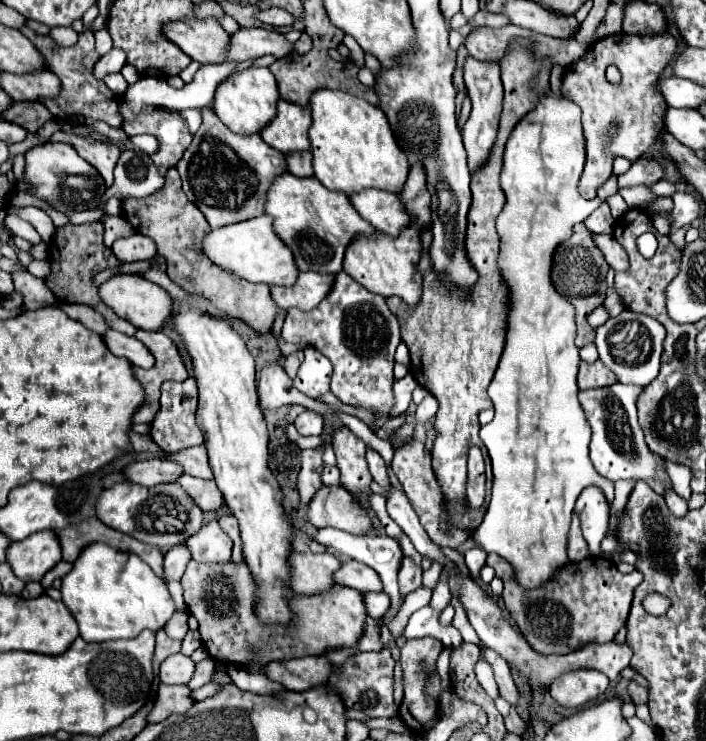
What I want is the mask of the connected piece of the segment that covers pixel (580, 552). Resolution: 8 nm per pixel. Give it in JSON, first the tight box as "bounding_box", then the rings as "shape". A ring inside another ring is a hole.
{"bounding_box":[567,513,589,561],"shape":[[[573,513],[573,521],[571,521],[567,555],[569,555],[571,561],[581,561],[581,559],[589,557],[589,549],[587,549],[587,543],[585,543],[585,539],[583,539],[583,535],[581,535],[581,527],[579,527],[579,517],[577,517],[577,513]]]}

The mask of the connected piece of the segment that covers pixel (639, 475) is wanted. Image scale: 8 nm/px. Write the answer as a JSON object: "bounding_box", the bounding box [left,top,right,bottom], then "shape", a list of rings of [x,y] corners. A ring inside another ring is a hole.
{"bounding_box":[579,383,661,483],"shape":[[[615,383],[611,387],[603,387],[603,389],[579,391],[579,403],[593,429],[591,461],[593,461],[597,473],[611,481],[631,477],[635,481],[655,483],[659,479],[661,461],[645,445],[643,431],[637,423],[637,415],[627,413],[627,409],[635,409],[635,401],[641,395],[641,391],[643,391],[643,387],[639,387],[639,385],[623,385],[623,383]]]}

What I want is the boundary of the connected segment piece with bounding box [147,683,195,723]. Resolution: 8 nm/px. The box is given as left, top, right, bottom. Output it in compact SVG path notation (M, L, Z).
M159 685L159 693L153 705L153 711L149 713L149 723L157 723L167 719L173 713L185 713L189 707L193 707L191 689L187 685Z

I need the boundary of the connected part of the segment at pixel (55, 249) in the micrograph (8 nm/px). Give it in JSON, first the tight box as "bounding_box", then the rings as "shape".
{"bounding_box":[47,223,137,335],"shape":[[[85,223],[85,225],[65,225],[55,231],[55,243],[49,243],[49,263],[51,263],[51,275],[47,277],[47,287],[55,293],[55,297],[63,303],[85,303],[93,307],[97,313],[103,315],[105,323],[121,331],[125,335],[133,335],[137,327],[133,327],[129,321],[117,317],[109,305],[105,305],[99,297],[99,287],[95,285],[95,275],[105,269],[115,269],[121,265],[121,261],[113,255],[111,249],[103,245],[103,223]]]}

